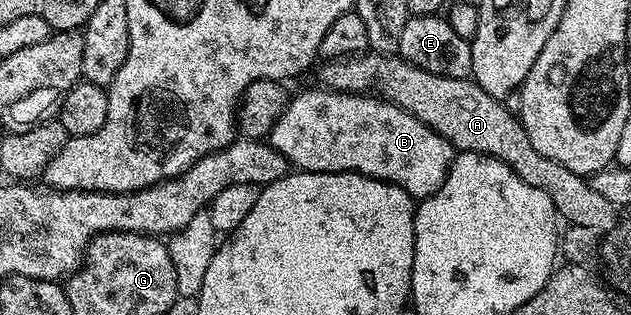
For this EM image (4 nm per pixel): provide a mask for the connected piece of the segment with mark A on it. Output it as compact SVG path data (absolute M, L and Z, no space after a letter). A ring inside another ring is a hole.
M364 52L350 58L332 58L318 67L320 87L340 90L346 94L370 94L394 102L405 112L417 116L433 132L445 136L456 151L468 154L487 154L505 163L525 184L541 188L549 200L553 200L556 215L564 223L584 228L592 226L600 231L615 220L611 206L594 190L584 186L583 175L575 174L565 164L541 156L519 121L516 111L507 107L506 101L489 96L471 78L437 76L417 68L398 54ZM323 65L323 67L321 67Z

